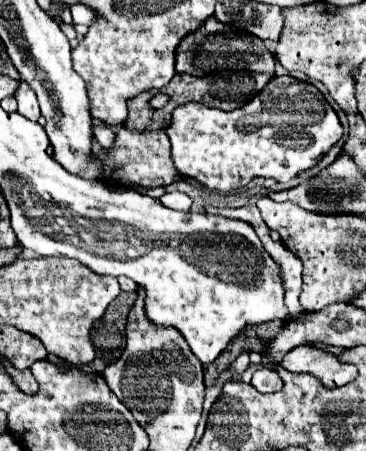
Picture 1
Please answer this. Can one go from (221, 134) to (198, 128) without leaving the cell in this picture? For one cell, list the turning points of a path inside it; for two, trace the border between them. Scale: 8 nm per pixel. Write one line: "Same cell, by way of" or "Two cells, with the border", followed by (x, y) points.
Same cell, by way of (205, 127)

